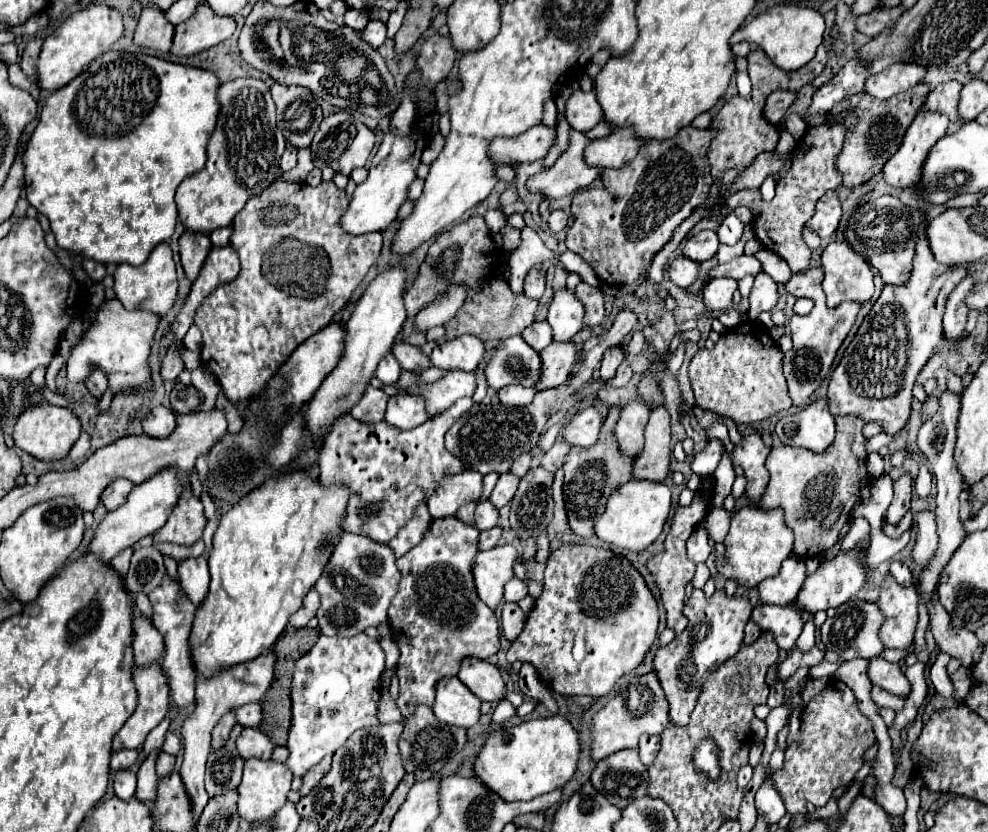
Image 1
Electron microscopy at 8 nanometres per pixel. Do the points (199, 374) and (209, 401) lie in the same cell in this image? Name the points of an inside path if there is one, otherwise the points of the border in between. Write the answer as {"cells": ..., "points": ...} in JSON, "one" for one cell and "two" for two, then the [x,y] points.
{"cells":"one","points":[[206,388]]}

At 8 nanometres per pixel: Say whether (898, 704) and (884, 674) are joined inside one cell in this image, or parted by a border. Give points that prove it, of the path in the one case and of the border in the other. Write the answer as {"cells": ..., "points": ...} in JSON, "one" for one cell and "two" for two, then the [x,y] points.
{"cells":"two","points":[[872,683],[875,684],[875,686],[879,686],[879,688],[883,688],[883,690],[887,690],[887,692],[891,693],[892,695],[905,699]]}

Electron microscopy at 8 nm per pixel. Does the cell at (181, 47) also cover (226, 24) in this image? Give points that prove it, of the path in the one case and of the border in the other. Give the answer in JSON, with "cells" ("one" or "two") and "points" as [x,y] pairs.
{"cells":"one","points":[[201,33]]}

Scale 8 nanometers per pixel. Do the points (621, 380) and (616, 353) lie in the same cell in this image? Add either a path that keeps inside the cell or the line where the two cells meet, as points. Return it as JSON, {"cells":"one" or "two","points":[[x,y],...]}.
{"cells":"two","points":[[606,383],[606,381],[612,380],[615,377],[615,374],[617,373],[619,366],[623,363],[623,360],[628,358]]}

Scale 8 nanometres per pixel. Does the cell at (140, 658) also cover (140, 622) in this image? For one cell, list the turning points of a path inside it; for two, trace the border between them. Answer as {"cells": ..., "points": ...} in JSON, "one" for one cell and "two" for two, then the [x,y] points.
{"cells":"one","points":[[141,640]]}

